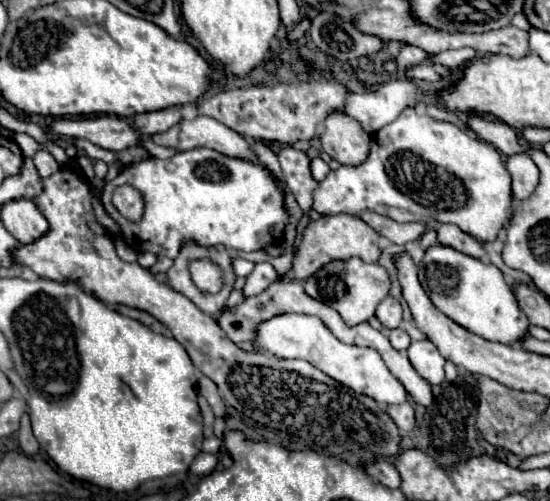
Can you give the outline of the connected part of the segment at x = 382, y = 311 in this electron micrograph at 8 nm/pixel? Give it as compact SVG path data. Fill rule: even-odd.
M388 296L376 310L376 318L386 326L386 328L398 328L402 324L402 306L396 302L396 298Z

